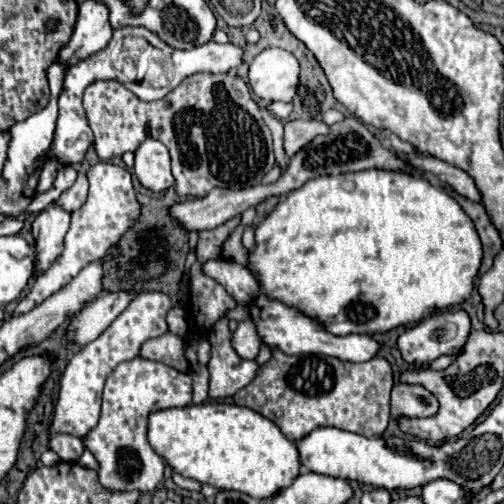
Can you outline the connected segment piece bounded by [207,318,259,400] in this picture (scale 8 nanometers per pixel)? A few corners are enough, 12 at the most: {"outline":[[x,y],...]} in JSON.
{"outline":[[229,318],[213,326],[209,398],[231,398],[257,372],[231,346]]}

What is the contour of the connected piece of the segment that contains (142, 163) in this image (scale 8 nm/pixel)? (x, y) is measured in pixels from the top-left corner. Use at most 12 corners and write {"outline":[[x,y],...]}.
{"outline":[[147,138],[135,152],[135,176],[151,192],[173,188],[169,150]]}

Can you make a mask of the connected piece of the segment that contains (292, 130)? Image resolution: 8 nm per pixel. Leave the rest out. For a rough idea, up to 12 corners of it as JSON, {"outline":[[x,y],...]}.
{"outline":[[315,120],[285,124],[285,150],[295,156],[329,126]]}

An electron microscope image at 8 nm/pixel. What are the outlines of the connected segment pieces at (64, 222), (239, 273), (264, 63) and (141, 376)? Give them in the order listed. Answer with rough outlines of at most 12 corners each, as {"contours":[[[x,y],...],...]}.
{"contours":[[[57,202],[33,222],[35,270],[63,252],[69,214]],[[209,260],[203,272],[237,302],[255,300],[259,282],[243,264]],[[267,48],[249,66],[255,96],[293,102],[299,60]],[[133,358],[83,438],[107,490],[149,492],[165,460],[147,418],[191,404],[191,376]]]}

